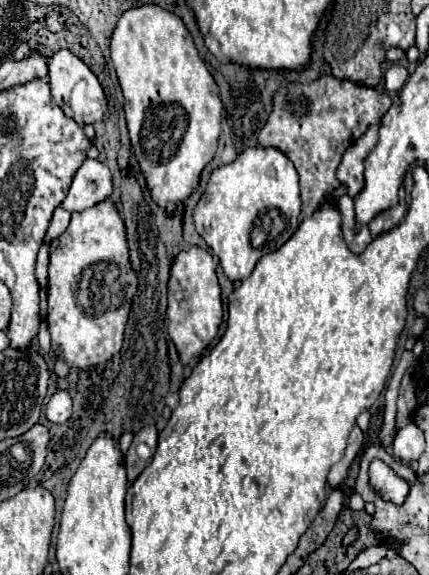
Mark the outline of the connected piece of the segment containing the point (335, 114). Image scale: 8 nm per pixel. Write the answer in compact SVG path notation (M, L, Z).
M320 76L312 84L294 82L294 84L282 86L274 94L274 110L260 132L260 146L276 148L292 160L294 168L300 174L300 200L302 200L304 216L310 216L326 200L326 196L340 184L336 178L336 168L340 164L342 154L354 140L358 140L366 132L368 126L378 124L382 120L382 116L396 102L396 98L398 96L390 96L386 92L378 92L376 88L352 84L350 80L340 80L334 76Z

